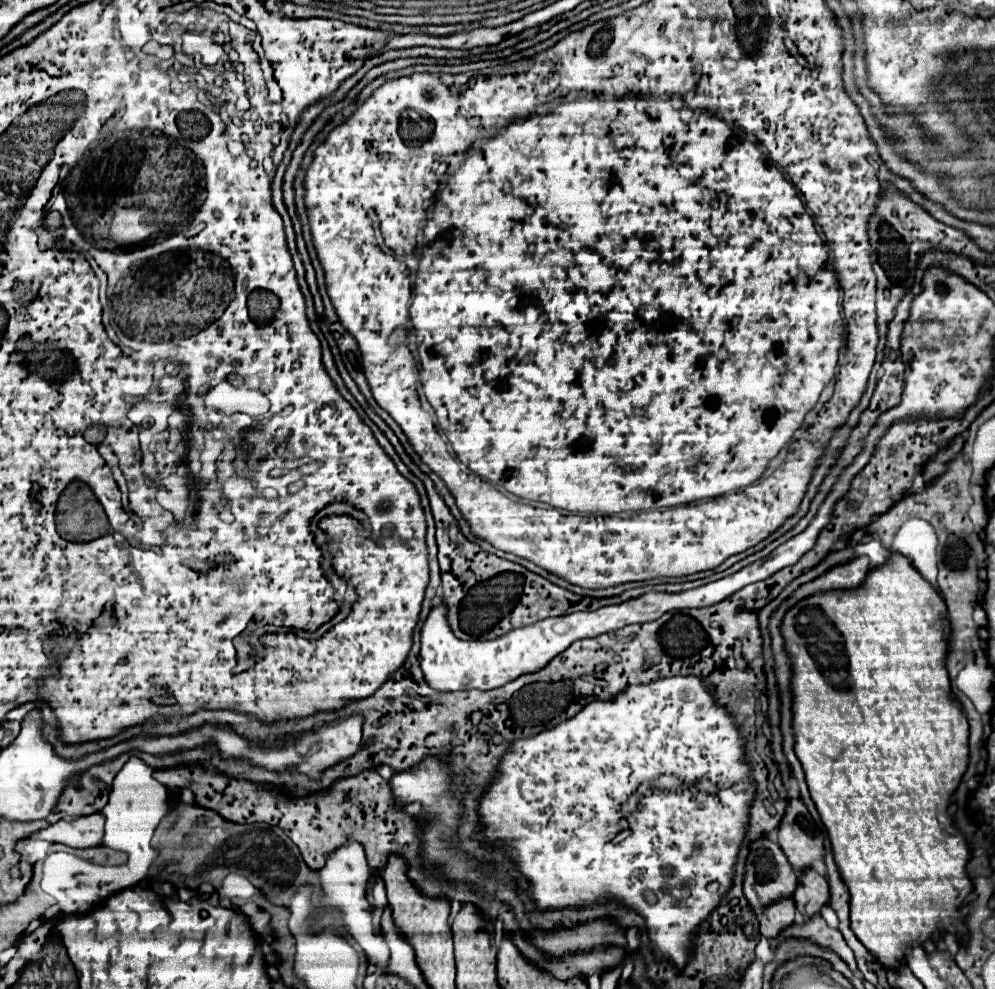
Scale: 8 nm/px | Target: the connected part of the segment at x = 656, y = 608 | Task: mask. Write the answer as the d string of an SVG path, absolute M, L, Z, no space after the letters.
M745 566L739 572L725 576L721 580L709 582L705 586L669 594L669 592L647 592L639 598L631 598L621 604L603 606L593 612L573 612L567 616L557 618L545 618L541 622L535 622L531 626L523 626L519 630L507 632L501 638L495 640L459 640L447 620L447 604L441 598L435 598L435 604L429 610L429 616L421 628L421 670L425 674L425 680L431 688L441 692L453 692L453 690L493 690L499 688L517 676L525 672L537 672L541 666L545 666L553 656L561 654L569 644L581 638L593 638L605 632L615 632L617 628L623 628L627 624L635 622L649 622L661 616L661 612L667 610L685 610L685 608L701 608L711 606L733 592L741 590L743 586L753 582L753 568Z

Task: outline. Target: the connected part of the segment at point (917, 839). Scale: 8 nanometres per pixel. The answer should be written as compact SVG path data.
M887 552L887 562L875 566L867 572L863 584L857 588L847 590L827 590L811 594L799 600L793 608L789 608L781 622L781 636L785 642L785 652L791 660L793 676L791 676L791 692L793 692L793 732L795 732L795 754L803 766L805 780L811 792L811 798L817 806L821 822L827 828L833 858L841 872L841 878L849 890L849 904L851 904L851 930L855 936L865 944L875 958L887 966L895 968L903 956L905 946L921 944L933 936L935 930L953 932L961 940L965 940L965 924L959 918L959 906L965 896L971 892L973 884L965 872L965 864L969 860L969 848L965 838L955 836L955 828L947 816L949 796L961 782L961 776L967 768L969 758L969 724L961 702L955 700L949 684L949 676L945 670L945 654L947 654L947 620L945 620L945 602L941 594L919 574L919 570L901 554L901 552Z

